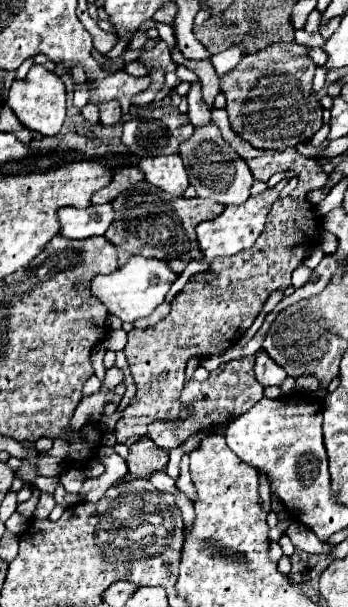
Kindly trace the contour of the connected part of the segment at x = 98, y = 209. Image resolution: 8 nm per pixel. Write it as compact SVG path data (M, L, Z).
M110 203L90 205L86 209L62 207L56 211L60 229L58 235L68 239L88 239L94 235L104 235L108 225L114 219L114 211Z

